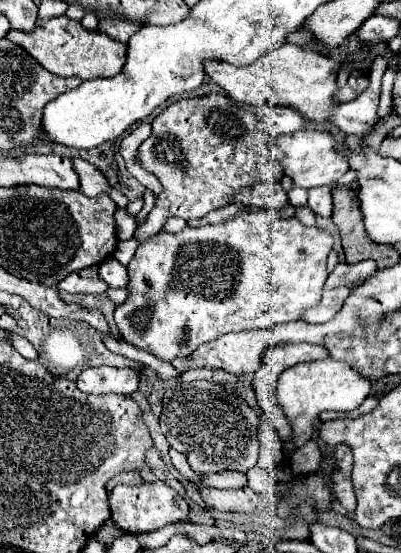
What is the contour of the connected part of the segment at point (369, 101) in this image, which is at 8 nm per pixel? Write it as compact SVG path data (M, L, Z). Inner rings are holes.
M377 58L375 68L369 74L369 86L365 88L365 92L361 92L359 98L335 108L333 124L339 126L345 134L367 136L379 122L379 94L381 94L381 90L375 84L381 84L383 72L385 72L385 60Z

